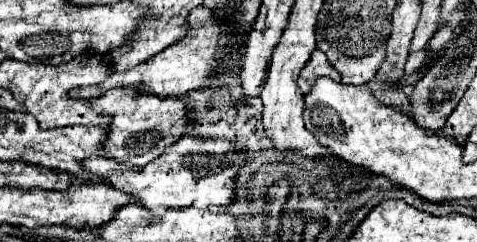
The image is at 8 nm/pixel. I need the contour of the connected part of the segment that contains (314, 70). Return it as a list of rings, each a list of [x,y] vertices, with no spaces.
[[[314,50],[312,56],[310,56],[310,60],[308,60],[308,64],[300,70],[300,76],[298,76],[298,86],[300,86],[300,90],[306,94],[306,92],[312,88],[312,84],[314,84],[314,80],[316,80],[318,76],[328,76],[328,78],[332,78],[334,82],[340,82],[340,74],[328,64],[326,56],[324,56],[320,50]]]

